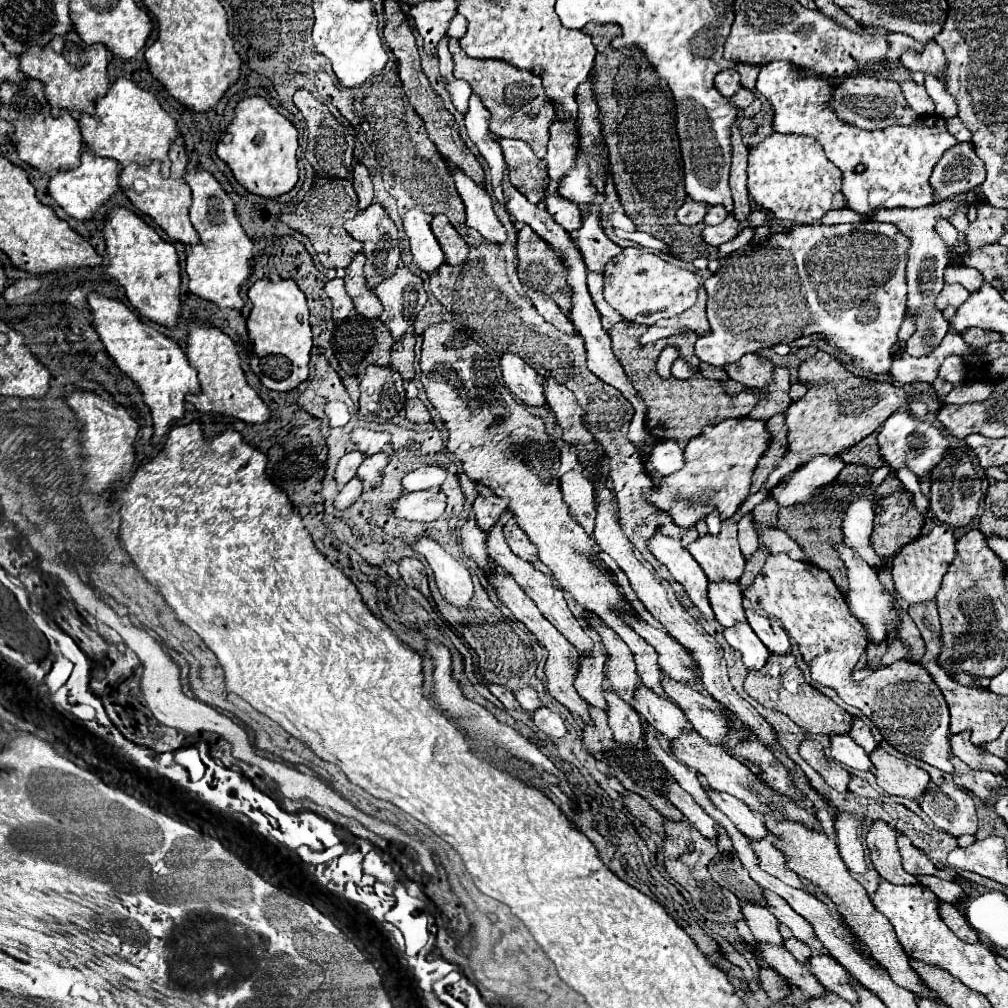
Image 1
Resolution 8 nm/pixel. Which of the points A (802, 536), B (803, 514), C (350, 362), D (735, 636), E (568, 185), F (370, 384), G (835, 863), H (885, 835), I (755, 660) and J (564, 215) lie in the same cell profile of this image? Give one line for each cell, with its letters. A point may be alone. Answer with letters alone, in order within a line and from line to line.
A B
C
D I
E
F
G
H
J

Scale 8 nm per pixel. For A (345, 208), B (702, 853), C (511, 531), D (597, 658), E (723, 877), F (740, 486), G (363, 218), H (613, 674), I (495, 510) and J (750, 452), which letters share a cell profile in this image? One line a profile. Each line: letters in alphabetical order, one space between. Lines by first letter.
A
B
C
D
E
F J
G
H
I

